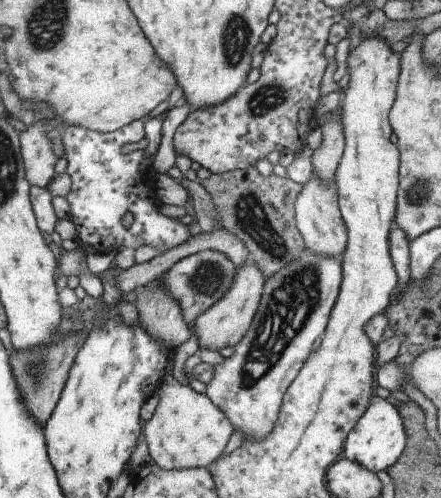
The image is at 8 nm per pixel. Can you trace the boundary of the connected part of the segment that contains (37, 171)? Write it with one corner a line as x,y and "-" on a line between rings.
40,121
27,126
27,130
18,135
24,177
31,187
43,189
55,172
53,166
57,159
45,136
50,128
46,121

